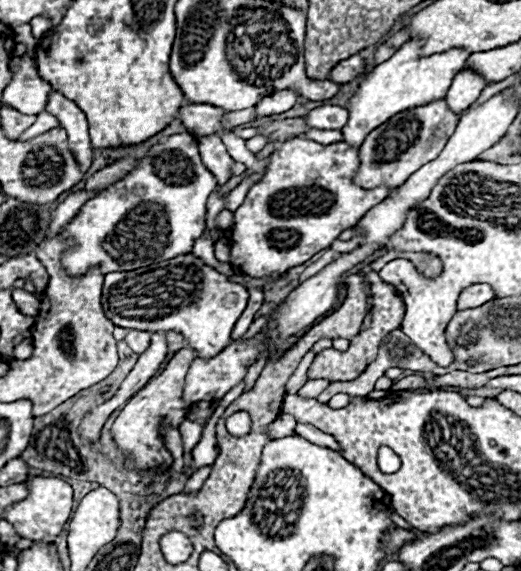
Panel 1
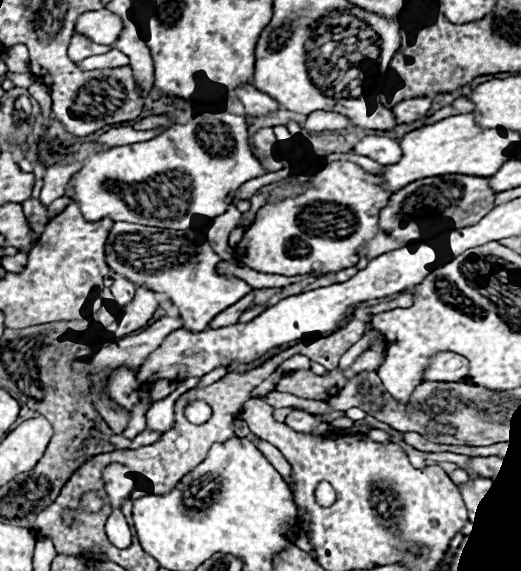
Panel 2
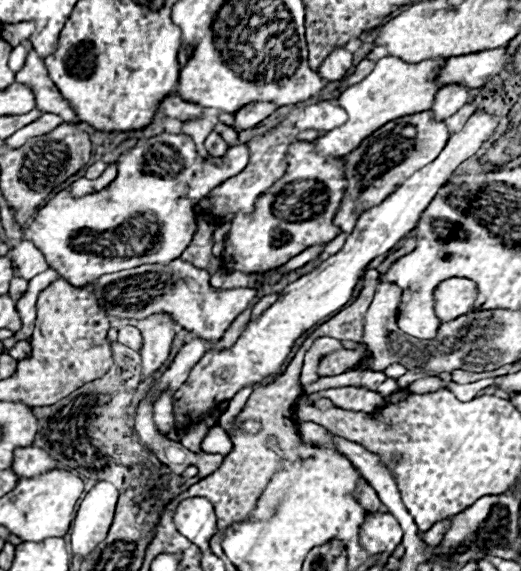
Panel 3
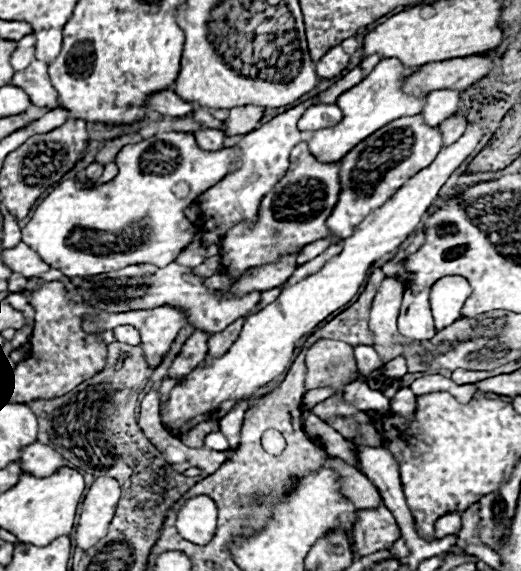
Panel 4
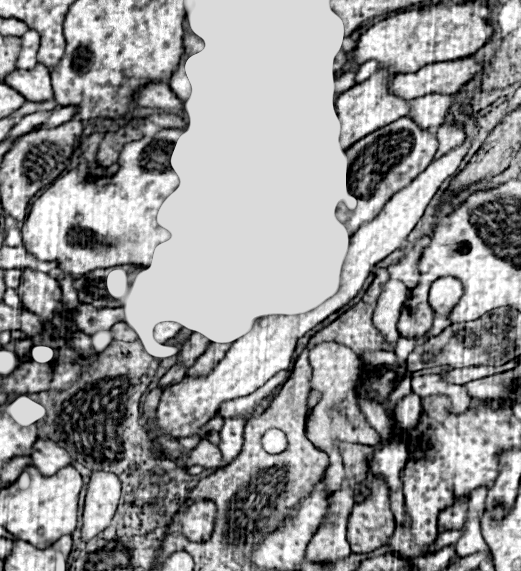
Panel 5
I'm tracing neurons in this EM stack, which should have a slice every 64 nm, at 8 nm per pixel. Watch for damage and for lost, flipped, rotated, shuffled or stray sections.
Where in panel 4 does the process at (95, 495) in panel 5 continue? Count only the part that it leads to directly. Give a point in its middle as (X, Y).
(98, 508)

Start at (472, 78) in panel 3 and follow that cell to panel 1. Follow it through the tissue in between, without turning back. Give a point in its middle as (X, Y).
(494, 65)

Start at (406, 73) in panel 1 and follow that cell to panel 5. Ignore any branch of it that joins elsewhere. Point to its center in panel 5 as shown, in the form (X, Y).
(363, 109)

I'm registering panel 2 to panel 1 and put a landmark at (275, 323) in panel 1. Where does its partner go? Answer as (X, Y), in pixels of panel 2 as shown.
(261, 326)

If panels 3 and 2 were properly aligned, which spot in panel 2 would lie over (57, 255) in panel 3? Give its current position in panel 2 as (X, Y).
(80, 187)

